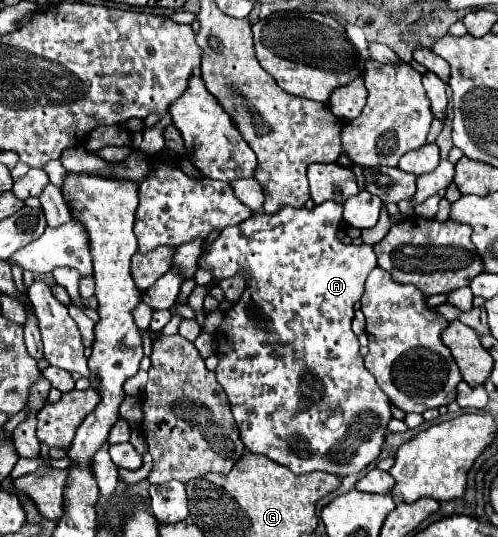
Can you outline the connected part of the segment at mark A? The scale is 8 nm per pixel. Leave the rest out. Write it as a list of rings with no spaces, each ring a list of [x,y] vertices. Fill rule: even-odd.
[[[327,200],[323,204],[313,206],[311,210],[305,206],[301,206],[301,208],[283,206],[283,210],[275,212],[275,214],[253,214],[251,218],[243,220],[237,226],[227,226],[197,260],[199,268],[209,270],[215,280],[231,278],[235,274],[245,274],[245,290],[243,290],[239,302],[235,302],[233,308],[225,314],[221,326],[215,334],[217,356],[219,356],[219,366],[217,366],[215,374],[231,402],[231,410],[233,410],[233,416],[235,416],[235,422],[237,422],[237,428],[239,428],[245,448],[255,454],[265,454],[267,458],[275,460],[281,466],[287,466],[295,474],[323,470],[323,472],[343,478],[347,474],[355,474],[355,472],[363,470],[367,464],[371,464],[379,456],[381,444],[385,438],[385,430],[387,430],[387,422],[391,420],[391,410],[389,410],[391,404],[387,402],[387,396],[379,390],[373,374],[365,368],[363,356],[359,354],[359,340],[357,340],[355,332],[351,330],[355,304],[361,300],[361,296],[365,292],[365,280],[371,274],[371,270],[377,266],[377,258],[375,258],[373,248],[367,244],[361,244],[361,246],[349,244],[347,246],[339,240],[337,232],[341,228],[341,220],[343,220],[341,212],[343,212],[341,204]]]

